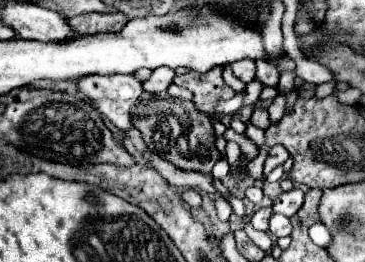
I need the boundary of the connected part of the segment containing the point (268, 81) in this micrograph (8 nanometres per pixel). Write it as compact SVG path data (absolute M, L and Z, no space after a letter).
M258 61L256 63L258 71L256 71L256 79L262 83L262 87L276 87L278 85L278 69L274 69L274 65Z

